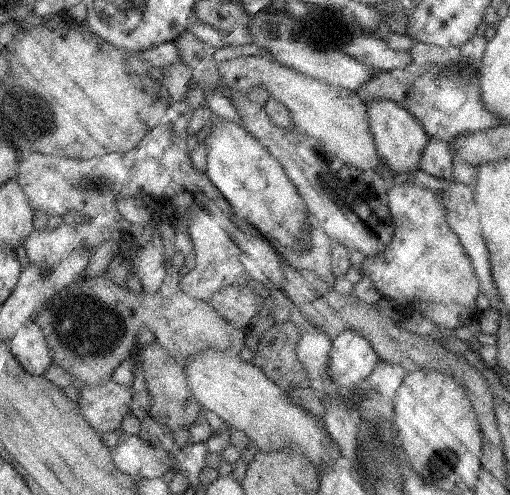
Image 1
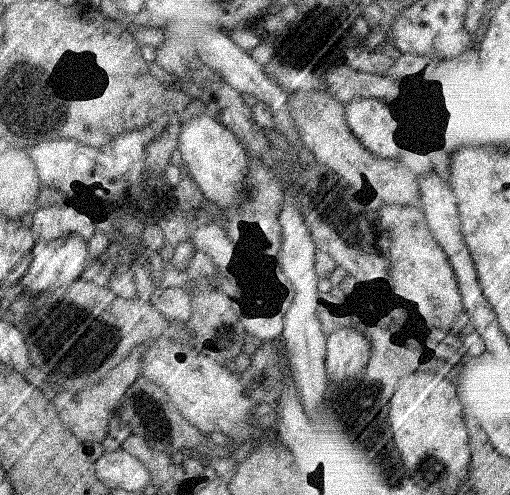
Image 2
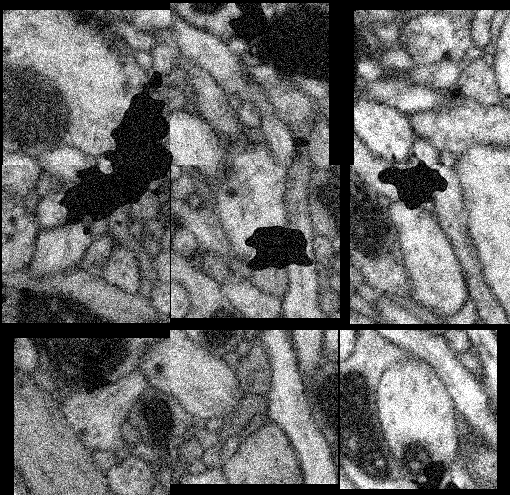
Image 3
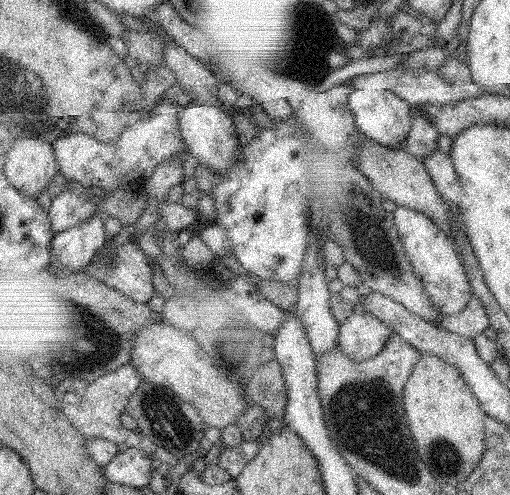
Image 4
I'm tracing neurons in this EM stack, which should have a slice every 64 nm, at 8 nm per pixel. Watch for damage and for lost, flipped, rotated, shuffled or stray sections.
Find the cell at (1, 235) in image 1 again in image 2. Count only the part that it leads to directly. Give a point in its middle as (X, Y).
(13, 182)

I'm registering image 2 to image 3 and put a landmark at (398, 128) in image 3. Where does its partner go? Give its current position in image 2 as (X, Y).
(385, 118)

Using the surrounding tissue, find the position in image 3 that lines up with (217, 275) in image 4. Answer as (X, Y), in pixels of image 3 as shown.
(203, 265)

